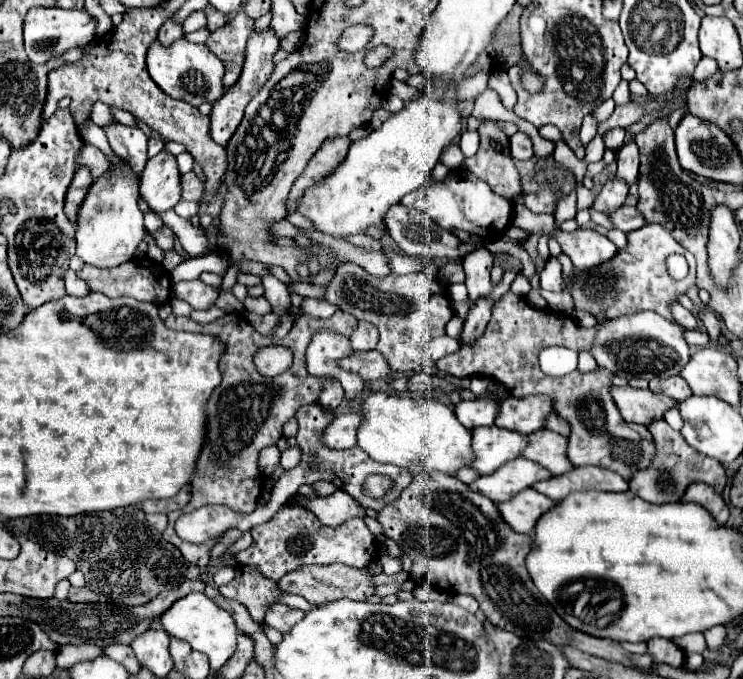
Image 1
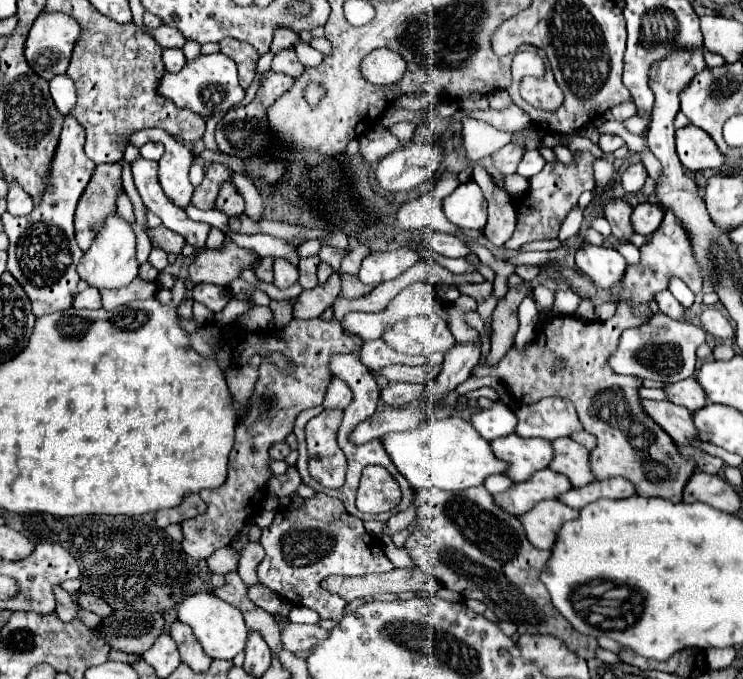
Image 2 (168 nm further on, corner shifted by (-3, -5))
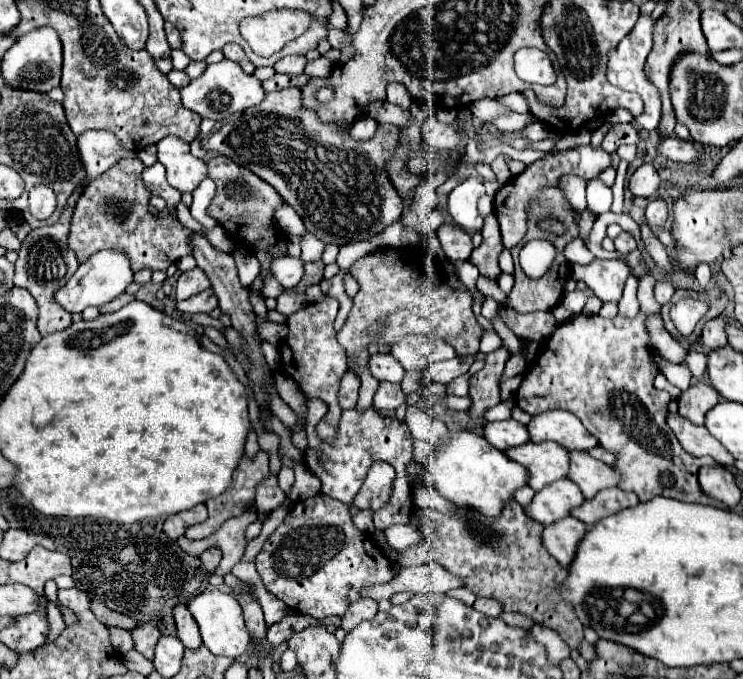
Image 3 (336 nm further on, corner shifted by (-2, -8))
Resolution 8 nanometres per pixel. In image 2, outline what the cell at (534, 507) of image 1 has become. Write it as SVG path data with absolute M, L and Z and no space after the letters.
M541 500L529 512L521 514L519 520L523 524L527 540L541 550L549 550L555 538L555 530L571 518L577 518L579 512L561 504L559 500Z

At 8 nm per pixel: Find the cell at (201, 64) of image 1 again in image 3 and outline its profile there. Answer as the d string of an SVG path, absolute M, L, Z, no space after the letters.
M222 59L220 63L208 65L204 75L192 81L188 87L184 87L180 93L182 93L182 105L186 109L214 121L224 121L234 113L242 113L244 109L258 105L266 97L262 83L254 75L246 75L240 69L240 65L236 65L230 59Z

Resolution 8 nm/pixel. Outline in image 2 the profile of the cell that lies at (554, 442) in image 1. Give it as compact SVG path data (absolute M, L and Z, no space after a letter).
M557 438L551 442L553 446L553 460L549 468L553 472L565 474L573 486L585 486L587 482L595 480L589 470L589 450L581 444L573 442L571 438Z

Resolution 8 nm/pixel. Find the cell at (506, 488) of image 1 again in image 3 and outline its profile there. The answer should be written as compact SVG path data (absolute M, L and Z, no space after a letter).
M570 479L554 481L538 491L530 505L524 507L526 515L542 525L552 525L570 515L570 509L584 503L584 495Z

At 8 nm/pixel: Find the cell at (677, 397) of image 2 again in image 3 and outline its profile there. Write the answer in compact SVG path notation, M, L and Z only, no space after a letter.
M696 381L690 385L688 391L684 391L678 399L678 407L680 407L680 415L684 419L688 419L694 425L704 425L704 417L706 413L720 401L720 395L716 393L714 387L710 387L708 383Z

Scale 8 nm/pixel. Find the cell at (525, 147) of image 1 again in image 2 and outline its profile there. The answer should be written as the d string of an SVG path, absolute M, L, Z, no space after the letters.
M511 142L511 144L503 146L499 152L495 152L493 160L495 160L495 166L497 166L499 172L503 172L503 174L515 174L517 166L519 166L519 162L523 158L523 154L525 154L525 148Z

